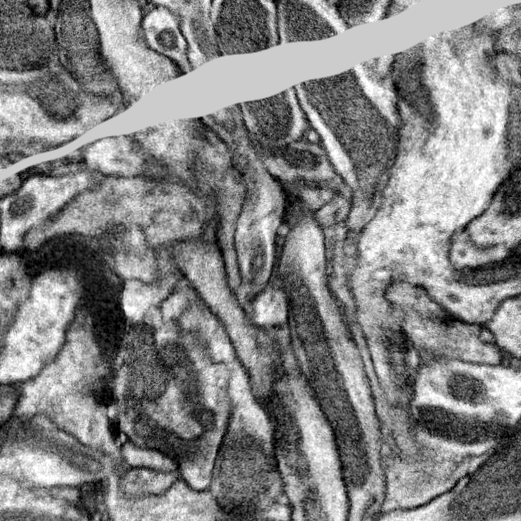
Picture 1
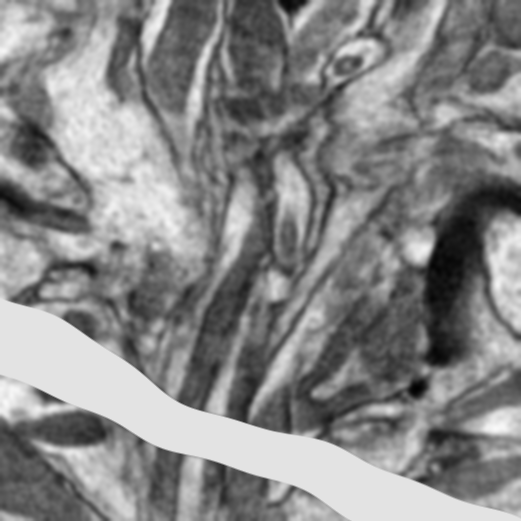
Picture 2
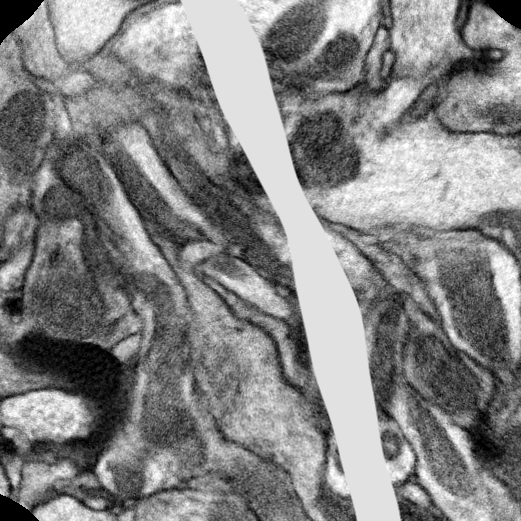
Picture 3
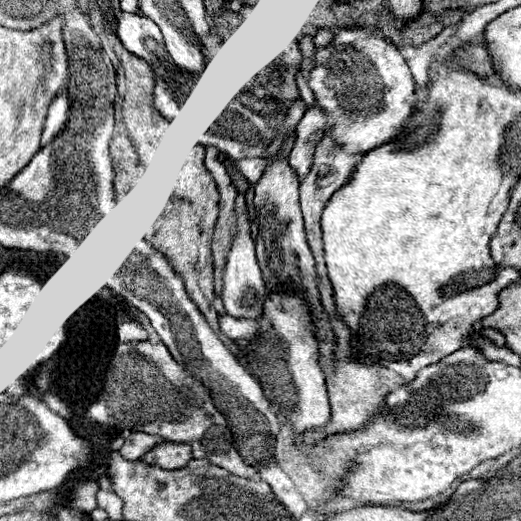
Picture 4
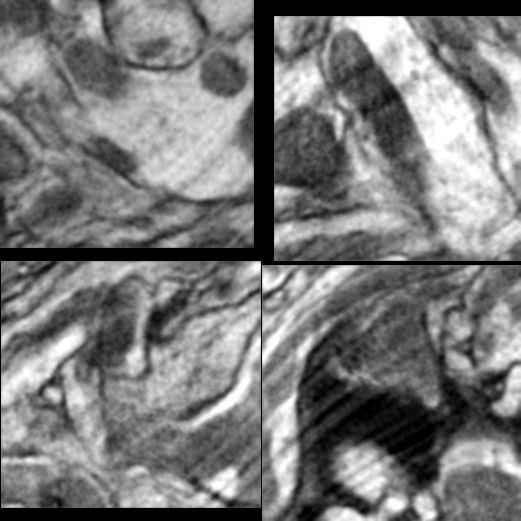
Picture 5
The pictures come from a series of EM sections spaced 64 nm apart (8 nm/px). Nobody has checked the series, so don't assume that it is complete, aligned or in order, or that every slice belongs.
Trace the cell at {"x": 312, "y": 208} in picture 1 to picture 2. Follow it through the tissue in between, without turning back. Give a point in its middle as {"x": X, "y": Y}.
{"x": 241, "y": 151}

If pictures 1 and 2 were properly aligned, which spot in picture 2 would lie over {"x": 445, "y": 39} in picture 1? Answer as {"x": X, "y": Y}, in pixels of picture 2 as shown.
{"x": 101, "y": 6}

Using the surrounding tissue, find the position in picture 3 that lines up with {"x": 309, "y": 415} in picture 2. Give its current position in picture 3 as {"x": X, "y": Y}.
{"x": 58, "y": 203}

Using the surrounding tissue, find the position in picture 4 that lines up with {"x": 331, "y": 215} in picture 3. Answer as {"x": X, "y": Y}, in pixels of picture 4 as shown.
{"x": 335, "y": 263}

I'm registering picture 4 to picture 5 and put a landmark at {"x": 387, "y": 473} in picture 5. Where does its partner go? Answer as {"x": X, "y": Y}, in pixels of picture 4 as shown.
{"x": 6, "y": 324}

